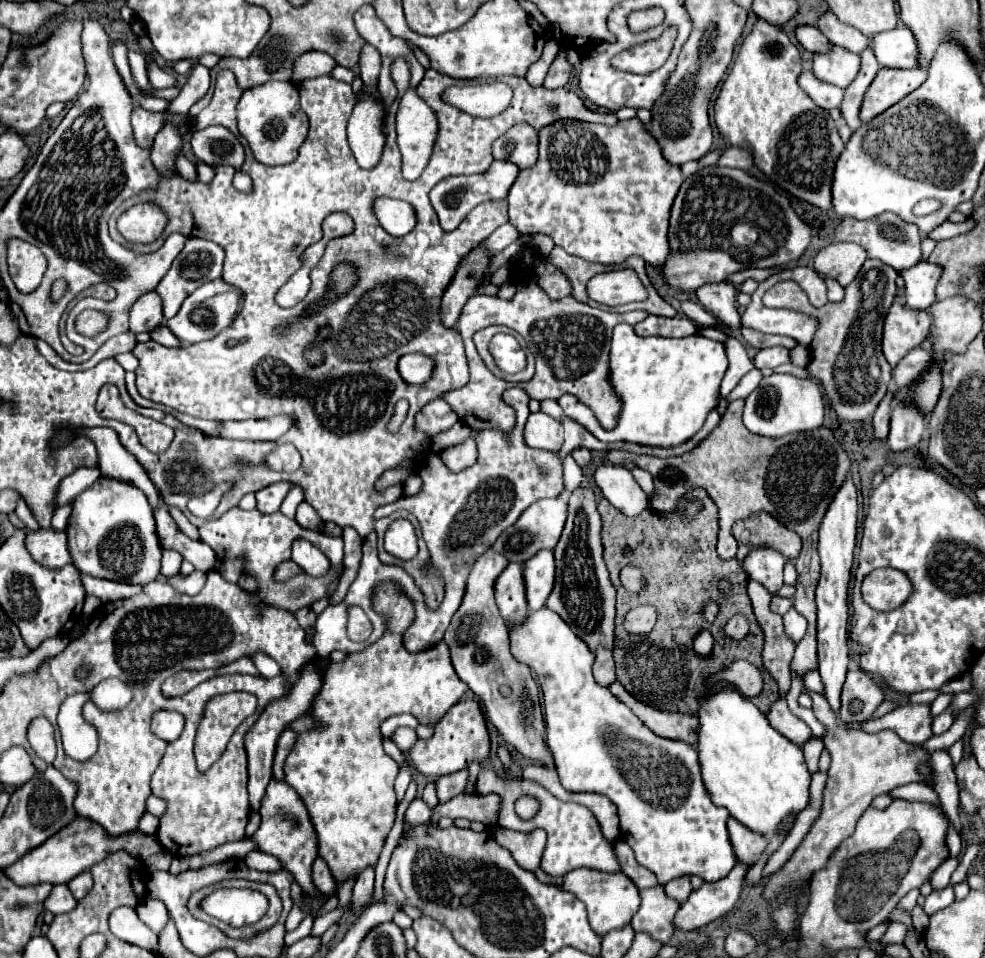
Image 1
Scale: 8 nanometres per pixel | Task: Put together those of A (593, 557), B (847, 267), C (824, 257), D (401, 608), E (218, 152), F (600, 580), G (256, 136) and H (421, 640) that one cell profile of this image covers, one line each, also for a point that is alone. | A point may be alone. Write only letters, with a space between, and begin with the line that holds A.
A F
B C
D
E
G
H

